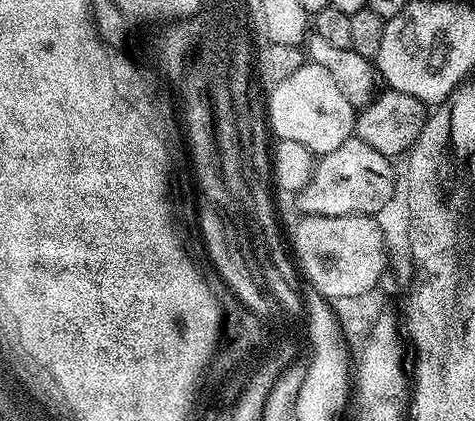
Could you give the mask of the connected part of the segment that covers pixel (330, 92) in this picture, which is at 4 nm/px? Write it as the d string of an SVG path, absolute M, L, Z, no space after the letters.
M305 63L288 79L273 86L269 93L268 125L277 140L292 139L304 143L311 153L321 155L336 151L340 143L355 136L356 106L344 99L344 91L340 91L336 79L332 79L324 67Z

